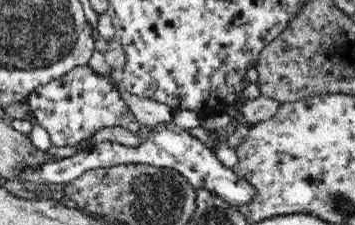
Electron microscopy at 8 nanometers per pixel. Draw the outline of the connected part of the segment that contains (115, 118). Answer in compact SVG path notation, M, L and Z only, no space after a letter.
M91 66L73 68L60 78L51 80L28 95L27 102L39 125L48 131L51 145L55 147L73 147L103 127L119 125L132 133L139 130L140 122L123 102L118 89L109 78L91 70Z

